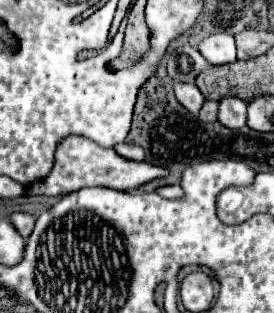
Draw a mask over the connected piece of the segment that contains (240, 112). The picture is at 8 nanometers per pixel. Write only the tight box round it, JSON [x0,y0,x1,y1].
[218,97,246,129]

